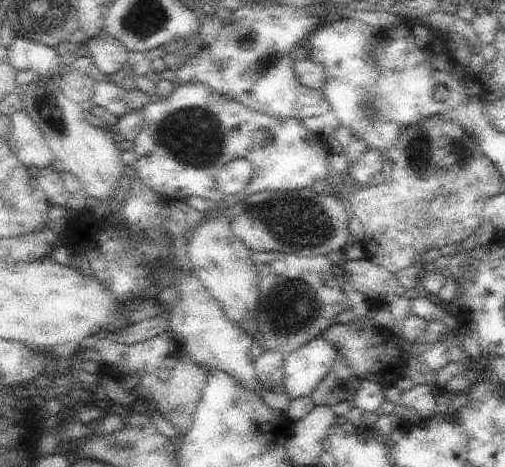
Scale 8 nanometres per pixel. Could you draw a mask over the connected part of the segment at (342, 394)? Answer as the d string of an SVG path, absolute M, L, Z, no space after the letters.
M339 352L331 371L310 397L315 405L333 407L339 401L349 401L354 405L353 395L358 387L358 377L350 370L346 359Z

